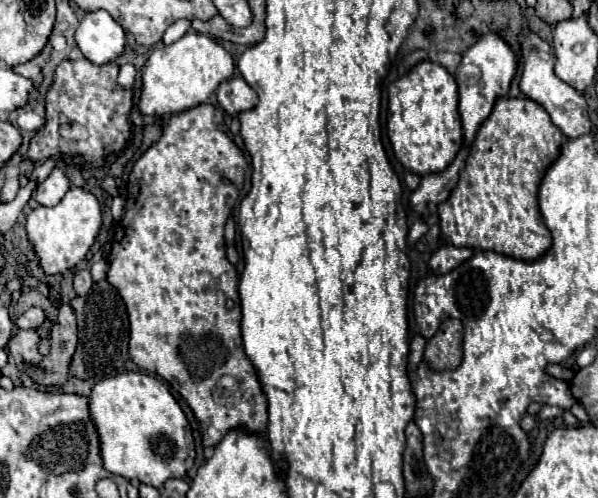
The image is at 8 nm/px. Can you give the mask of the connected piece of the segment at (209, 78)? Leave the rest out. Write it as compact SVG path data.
M187 31L179 41L167 47L155 49L141 71L139 111L143 115L173 115L195 105L201 105L209 95L233 75L233 57L211 37Z

